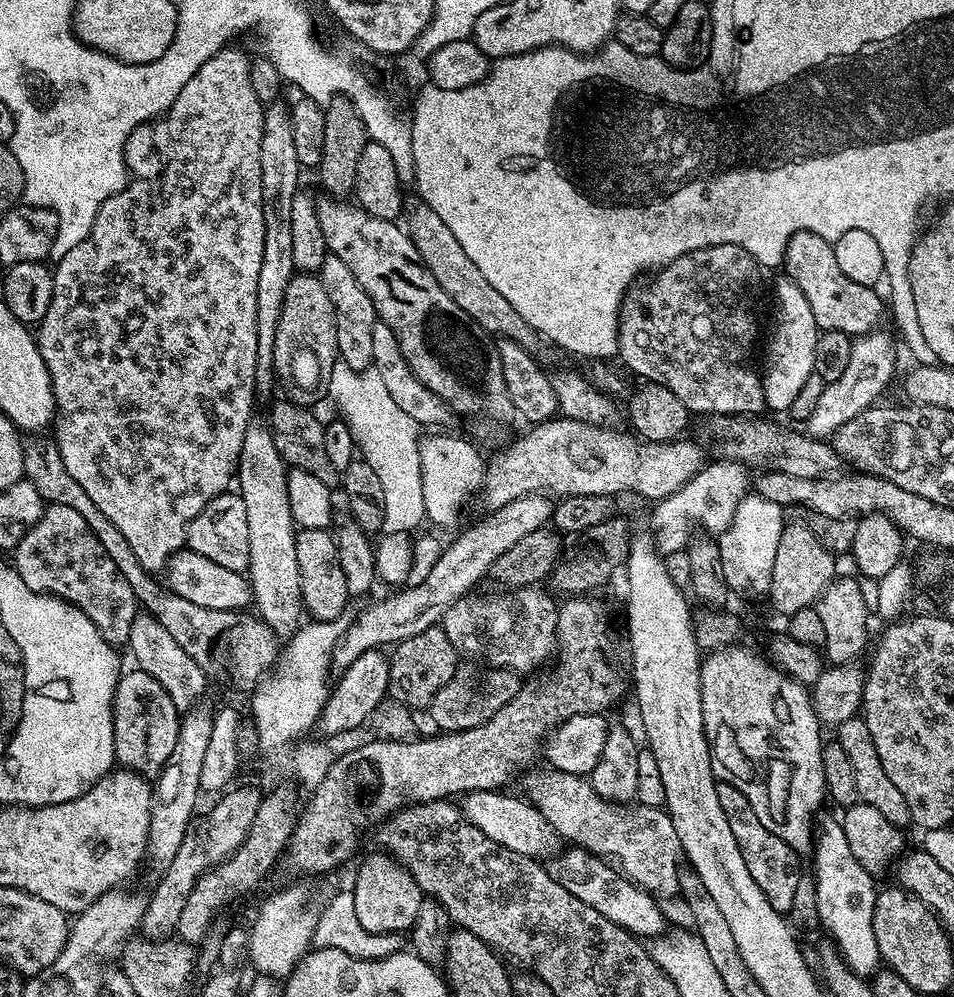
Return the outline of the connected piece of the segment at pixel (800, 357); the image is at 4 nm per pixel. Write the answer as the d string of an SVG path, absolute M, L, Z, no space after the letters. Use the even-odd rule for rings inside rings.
M781 278L776 284L776 325L772 328L768 349L764 352L764 368L762 367L764 402L769 413L787 413L798 390L805 385L806 378L813 374L814 350L818 346L821 331L814 322L806 294L798 290L794 281Z

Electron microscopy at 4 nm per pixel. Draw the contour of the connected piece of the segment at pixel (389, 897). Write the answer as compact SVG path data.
M376 850L373 856L361 862L356 881L350 884L350 891L354 894L354 911L358 914L358 922L375 936L407 933L414 926L414 918L418 918L418 906L422 899L419 886L397 860L383 851Z

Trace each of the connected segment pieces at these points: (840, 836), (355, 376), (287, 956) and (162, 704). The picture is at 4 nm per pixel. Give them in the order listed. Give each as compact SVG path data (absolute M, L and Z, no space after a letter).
M839 819L824 820L821 824L819 821L812 858L812 864L816 867L816 909L820 924L832 935L831 943L851 972L857 976L871 977L882 964L878 942L874 938L874 902L878 884L875 884L872 873L867 872L862 863L854 858Z
M345 366L333 367L326 392L329 397L332 395L341 412L339 415L352 432L359 455L378 476L384 504L383 531L411 533L412 528L426 520L420 478L421 425L416 424L410 414L402 414L394 398L390 398L382 374L371 366L360 371Z
M288 886L270 895L260 906L252 924L248 930L248 945L246 954L250 958L256 972L273 978L284 978L292 972L294 966L307 953L312 943L313 932L317 926L319 911L314 906L309 890L304 886Z
M133 667L132 672L125 671L116 684L112 699L112 725L114 726L115 763L121 769L137 772L145 778L155 778L166 766L166 758L174 751L174 742L178 742L181 713L176 711L174 702L170 702L170 694L162 690L156 679L150 678L142 669Z

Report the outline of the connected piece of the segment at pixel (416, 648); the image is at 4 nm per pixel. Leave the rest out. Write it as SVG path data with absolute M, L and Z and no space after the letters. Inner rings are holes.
M433 626L414 634L414 638L406 638L401 644L395 645L388 665L390 666L390 682L388 696L395 703L404 705L409 710L427 709L432 703L434 694L446 686L446 682L457 679L456 659L458 653L450 638L446 638L443 627Z

